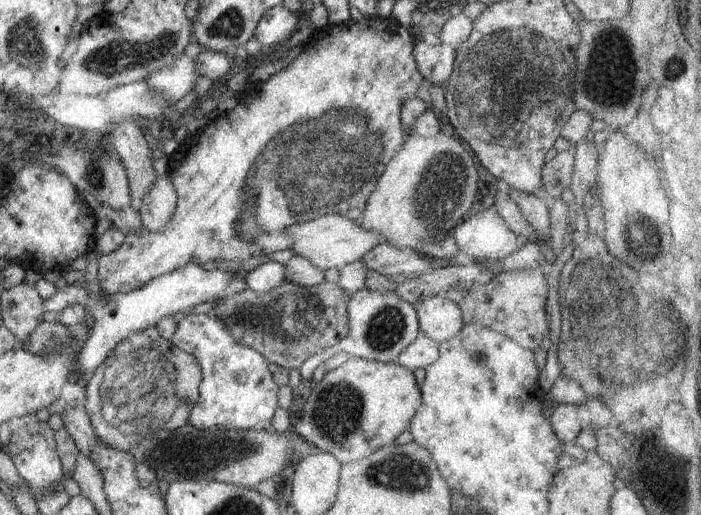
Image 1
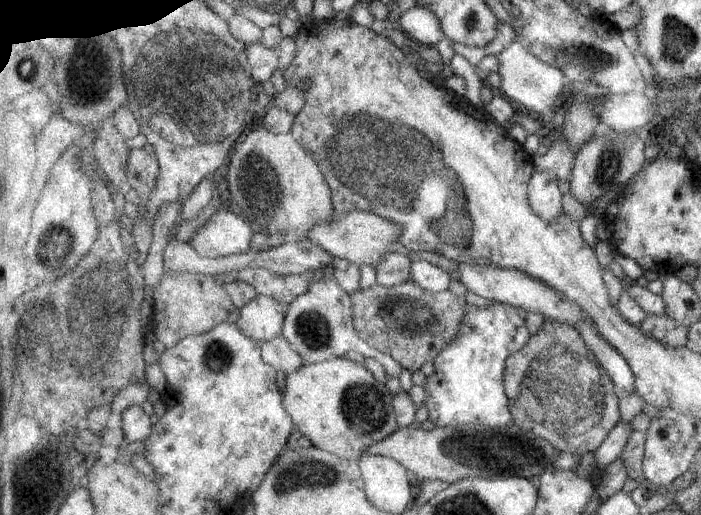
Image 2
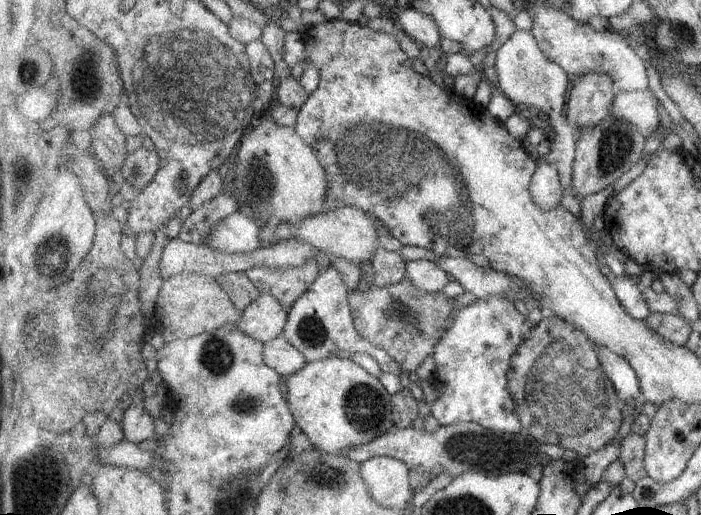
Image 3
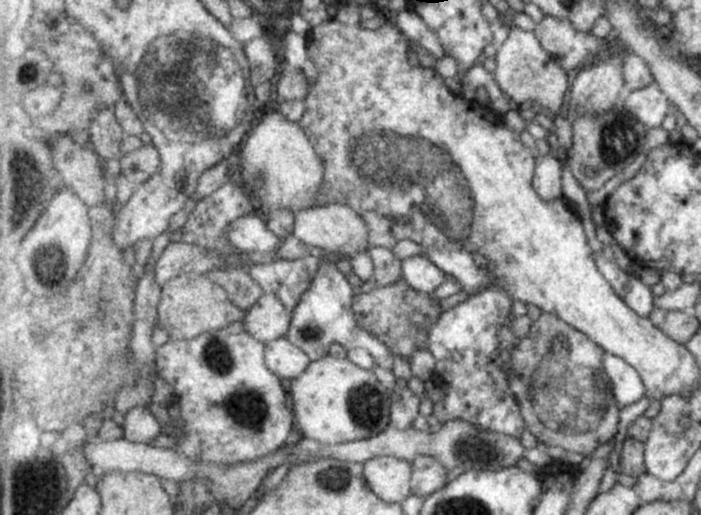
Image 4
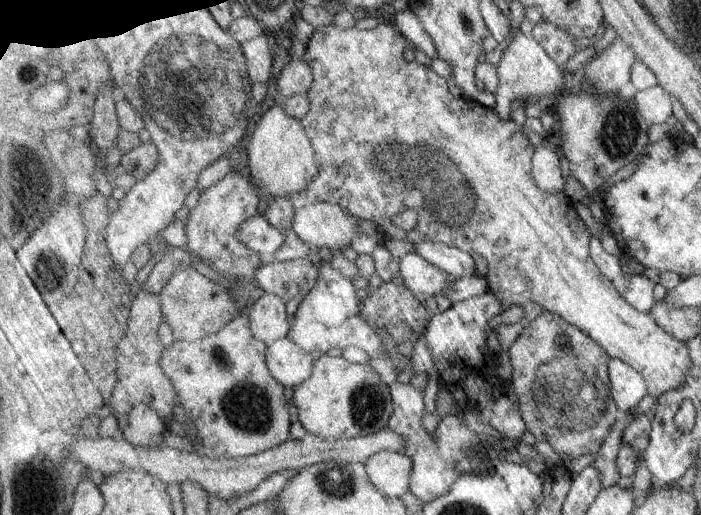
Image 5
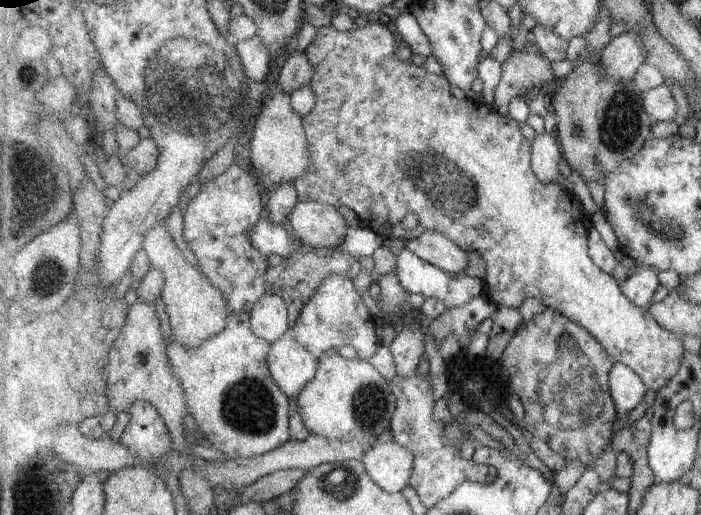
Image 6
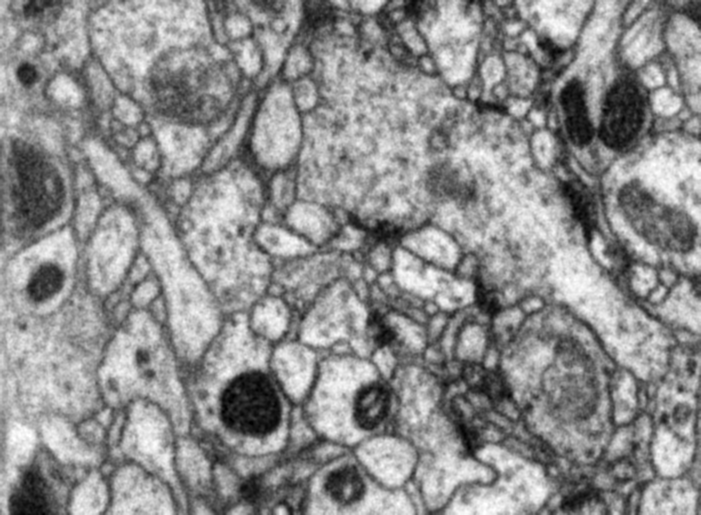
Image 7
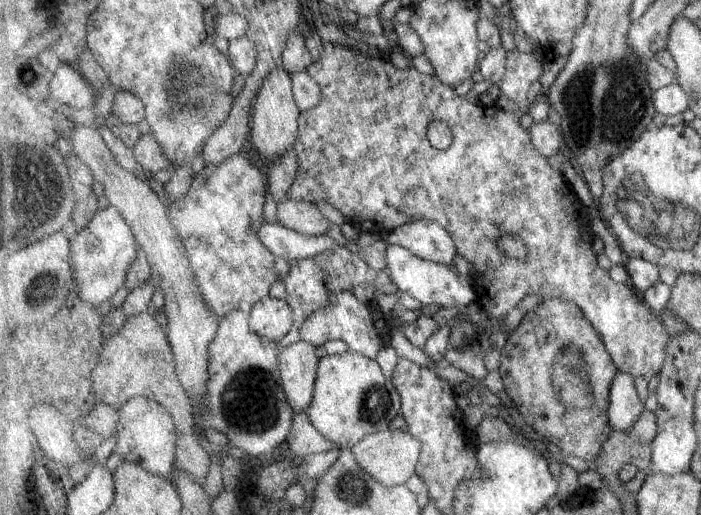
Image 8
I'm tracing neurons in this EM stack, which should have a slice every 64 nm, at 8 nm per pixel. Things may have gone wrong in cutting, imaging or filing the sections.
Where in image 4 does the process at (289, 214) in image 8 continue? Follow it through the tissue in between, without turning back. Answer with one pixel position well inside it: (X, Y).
(339, 229)

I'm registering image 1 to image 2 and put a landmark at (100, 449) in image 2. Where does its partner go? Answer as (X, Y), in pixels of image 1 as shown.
(600, 449)

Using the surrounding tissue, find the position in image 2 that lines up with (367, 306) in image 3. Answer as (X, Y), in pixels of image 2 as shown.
(367, 306)

